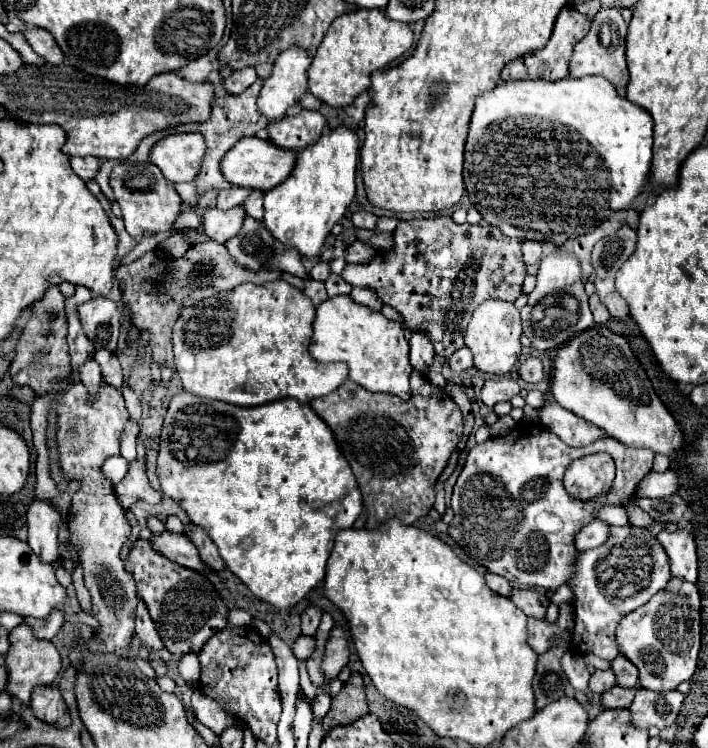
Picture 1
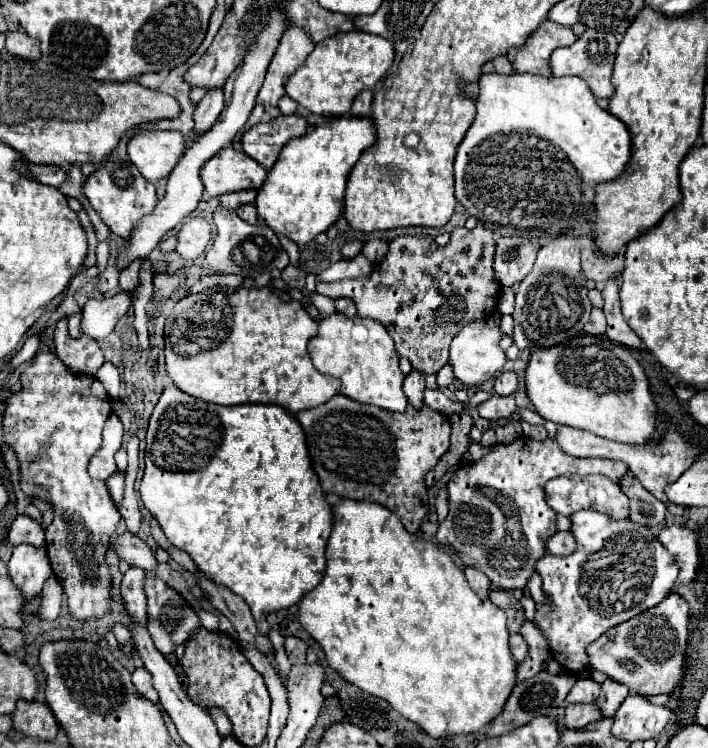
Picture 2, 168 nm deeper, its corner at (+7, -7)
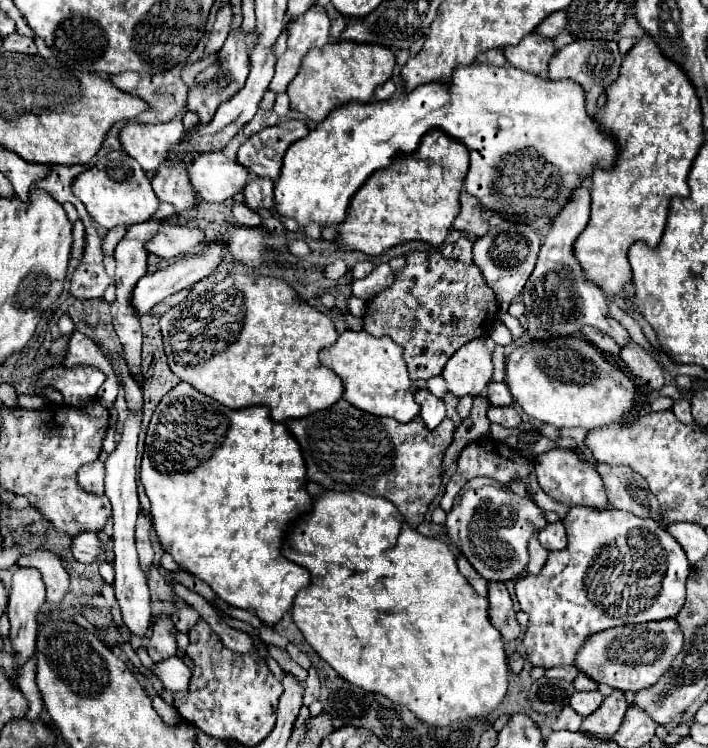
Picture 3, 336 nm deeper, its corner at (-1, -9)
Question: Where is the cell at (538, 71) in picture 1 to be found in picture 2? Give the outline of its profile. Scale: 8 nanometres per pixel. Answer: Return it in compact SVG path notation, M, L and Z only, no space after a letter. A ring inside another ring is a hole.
M545 21L527 37L525 45L509 49L507 59L511 61L517 73L533 73L533 75L551 75L549 57L557 47L573 45L577 37L573 35L571 27L555 25L553 21Z

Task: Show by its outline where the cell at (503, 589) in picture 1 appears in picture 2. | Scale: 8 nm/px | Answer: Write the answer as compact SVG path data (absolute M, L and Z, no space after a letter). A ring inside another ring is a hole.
M463 567L463 573L465 573L467 581L469 581L469 587L471 587L481 599L485 599L485 597L489 595L489 579L487 579L479 569L475 569L475 567Z

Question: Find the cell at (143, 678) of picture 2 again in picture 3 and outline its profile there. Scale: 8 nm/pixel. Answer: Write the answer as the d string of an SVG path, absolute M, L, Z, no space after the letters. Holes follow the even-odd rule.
M155 695L155 697L151 697L151 699L153 699L155 711L163 717L163 721L165 721L167 725L177 725L177 719L171 719L171 717L173 717L173 709L171 709L159 695Z

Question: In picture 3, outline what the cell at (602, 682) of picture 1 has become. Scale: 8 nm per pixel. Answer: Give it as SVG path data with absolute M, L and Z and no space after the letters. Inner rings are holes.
M577 691L573 697L571 697L571 707L575 709L575 711L579 711L581 715L589 715L589 713L593 713L599 705L601 705L601 701L603 701L603 695L599 693L599 691Z

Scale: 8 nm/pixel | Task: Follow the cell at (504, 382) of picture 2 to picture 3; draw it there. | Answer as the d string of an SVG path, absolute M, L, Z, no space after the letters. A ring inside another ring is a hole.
M491 381L489 387L487 387L487 397L491 401L491 405L497 405L497 407L505 407L505 405L513 405L513 397L507 389L507 383L505 381Z

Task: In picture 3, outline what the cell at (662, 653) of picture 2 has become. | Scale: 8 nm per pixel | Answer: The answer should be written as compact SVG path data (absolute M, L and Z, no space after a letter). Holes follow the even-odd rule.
M675 617L639 625L623 625L613 627L601 633L595 633L583 643L575 667L587 673L593 681L605 683L611 689L623 691L641 691L653 687L661 681L665 673L669 673L673 659L683 649L683 631Z

